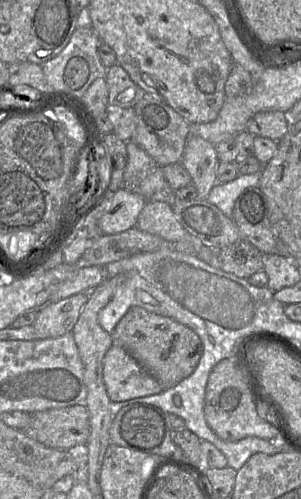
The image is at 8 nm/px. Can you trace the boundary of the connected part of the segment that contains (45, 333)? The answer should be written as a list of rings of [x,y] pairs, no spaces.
[[[78,293],[41,308],[33,324],[35,340],[56,338],[72,333],[87,299],[88,293]]]

